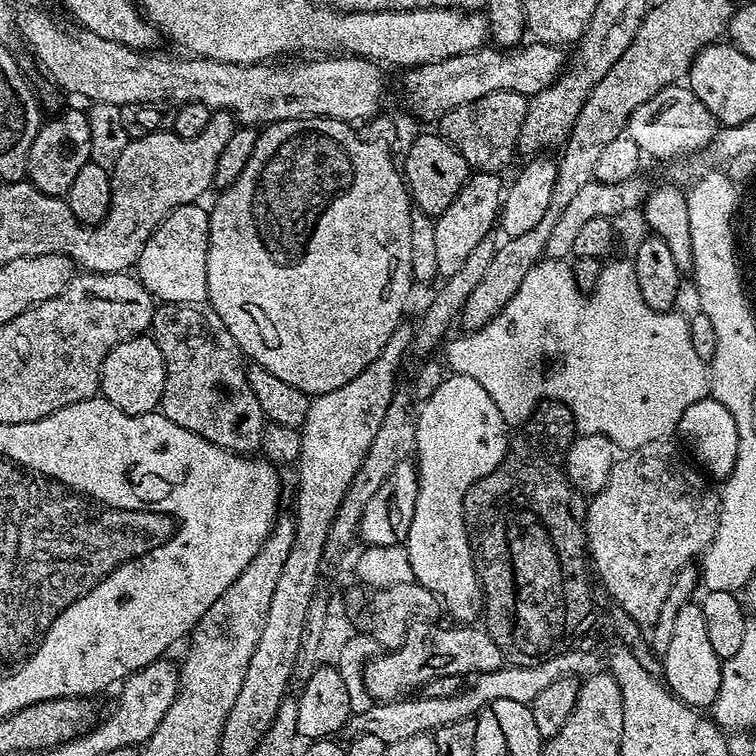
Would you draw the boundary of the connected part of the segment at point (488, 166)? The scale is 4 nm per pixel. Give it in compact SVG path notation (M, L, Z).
M495 92L478 98L478 102L466 102L466 106L454 106L454 110L439 117L439 135L462 158L466 158L469 169L478 172L503 173L503 168L517 155L518 134L522 134L522 122L526 122L529 97L517 92Z

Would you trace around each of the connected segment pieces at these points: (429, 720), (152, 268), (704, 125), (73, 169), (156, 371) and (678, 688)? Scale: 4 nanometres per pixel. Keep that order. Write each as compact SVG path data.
M576 651L559 652L554 658L546 658L546 662L538 662L534 666L508 664L498 670L473 675L471 677L472 685L469 688L468 685L461 687L459 692L446 698L434 698L420 694L415 698L373 702L368 710L364 710L362 713L353 712L349 716L346 725L347 735L353 737L358 734L375 734L378 738L382 738L382 742L389 745L394 742L402 742L402 738L426 736L435 733L436 729L442 726L450 726L459 720L475 717L485 706L499 700L522 702L531 706L534 698L538 698L538 694L542 694L542 690L546 690L546 686L558 682L560 676L580 678L591 673L597 667L594 653Z
M203 203L183 204L173 210L163 222L150 234L142 254L136 259L134 275L140 285L157 301L166 304L202 304L208 299L206 282L206 258L208 257L208 217L210 215Z
M683 83L671 84L650 102L642 102L638 110L628 120L626 135L638 142L641 153L645 157L653 156L656 160L676 160L679 156L692 156L695 152L703 153L715 138L718 122L702 102L693 94L691 88Z
M72 108L53 120L45 119L40 125L34 142L30 142L30 154L28 155L28 170L26 179L33 184L42 194L67 197L70 185L82 170L91 161L90 126L88 125L87 111Z
M141 334L114 346L114 350L106 354L100 371L99 395L126 414L141 416L159 409L165 378L162 350L158 350L151 335Z
M689 602L678 610L674 618L674 634L670 646L662 656L662 679L668 689L684 704L697 710L707 709L718 697L719 683L722 682L721 661L714 654L710 638L706 634L706 618L702 618L699 603Z

